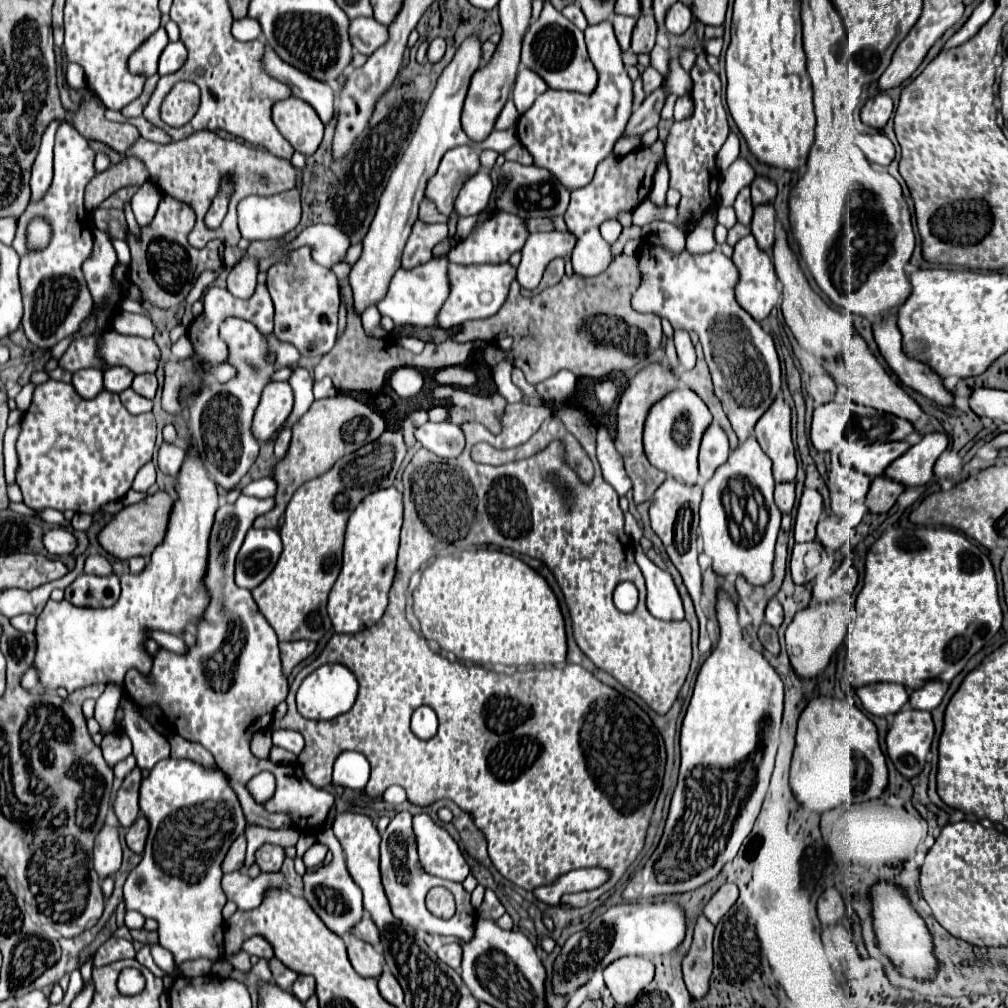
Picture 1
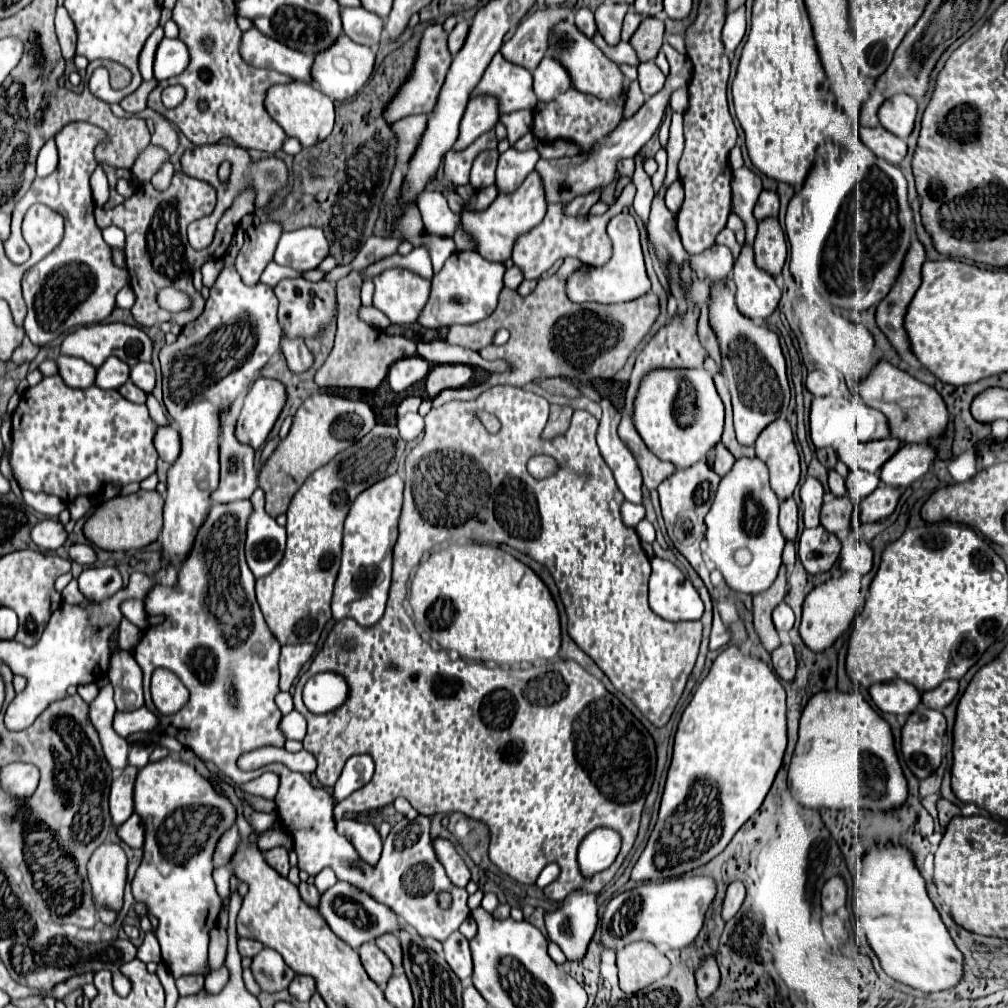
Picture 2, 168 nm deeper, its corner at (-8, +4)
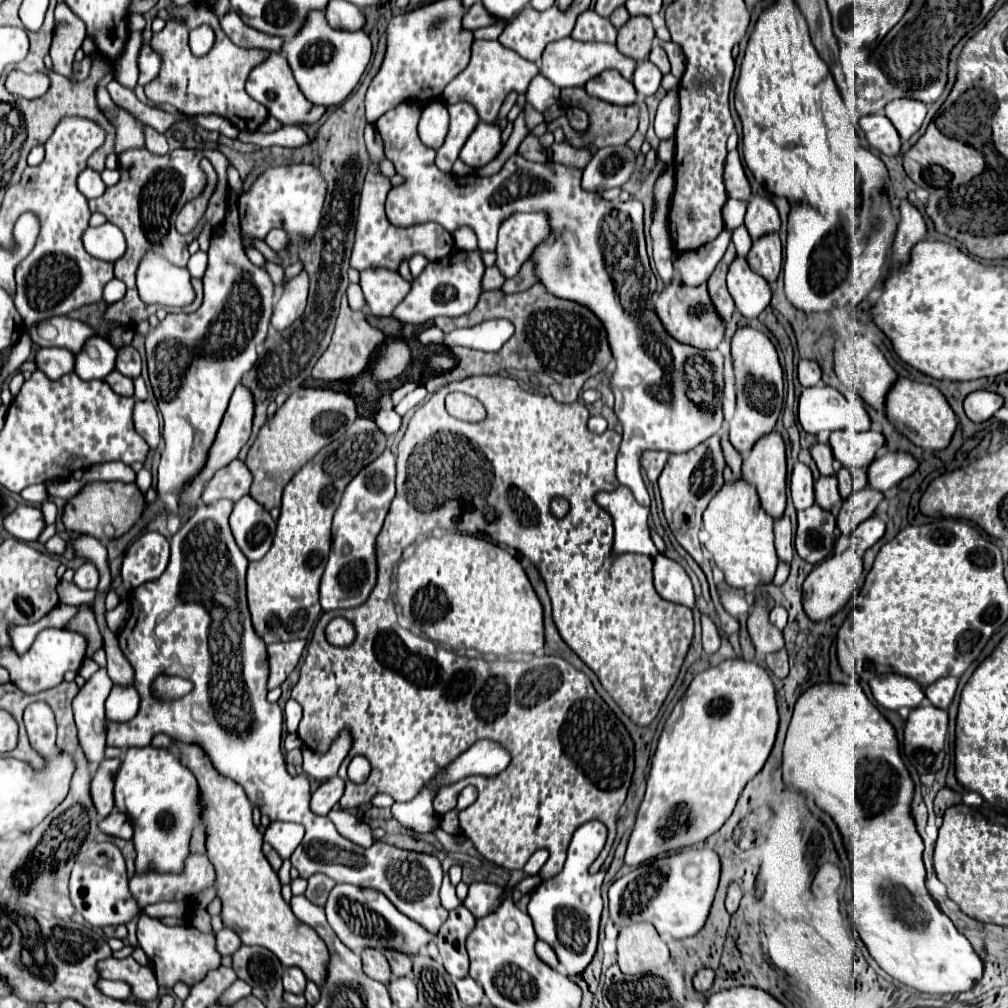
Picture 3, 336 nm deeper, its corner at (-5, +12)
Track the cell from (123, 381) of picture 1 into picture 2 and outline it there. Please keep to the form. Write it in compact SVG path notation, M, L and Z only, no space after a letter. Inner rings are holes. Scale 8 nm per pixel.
M112 356L110 360L106 360L106 364L102 364L102 368L98 368L96 386L104 390L112 390L112 388L120 388L128 378L130 378L130 366L124 360Z

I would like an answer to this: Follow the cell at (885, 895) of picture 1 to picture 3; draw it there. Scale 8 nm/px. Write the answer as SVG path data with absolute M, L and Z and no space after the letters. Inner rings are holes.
M859 682L815 684L799 696L787 730L781 768L783 782L803 796L813 796L815 804L835 820L843 836L853 878L849 918L875 962L889 976L919 992L959 994L971 990L983 976L983 962L925 888L925 866L921 860L923 840L911 814L915 786L899 756L895 728L869 702Z

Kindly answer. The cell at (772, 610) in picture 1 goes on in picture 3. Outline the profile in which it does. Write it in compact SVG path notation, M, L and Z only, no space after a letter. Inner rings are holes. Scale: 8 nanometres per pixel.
M775 606L775 608L771 610L771 624L773 624L773 626L777 626L779 630L783 630L783 628L785 628L785 624L787 624L787 610L783 610L783 608Z

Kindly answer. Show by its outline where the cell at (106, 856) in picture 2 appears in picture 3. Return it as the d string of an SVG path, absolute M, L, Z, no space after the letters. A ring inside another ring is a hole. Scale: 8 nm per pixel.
M111 842L93 844L85 852L81 852L75 860L71 878L69 878L69 898L75 910L95 928L105 926L121 926L133 920L137 914L143 912L143 908L137 904L133 894L127 886L127 870L121 850Z

